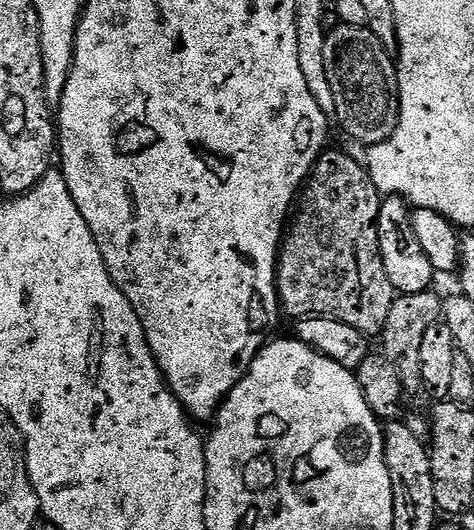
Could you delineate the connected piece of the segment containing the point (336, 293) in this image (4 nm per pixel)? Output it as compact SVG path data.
M326 150L322 152L317 159L317 165L309 173L309 179L305 181L300 193L299 199L295 204L295 211L287 224L287 231L283 236L281 250L277 254L277 298L281 302L282 313L286 317L300 318L302 316L322 316L323 318L335 318L339 322L347 322L347 326L355 326L355 330L364 332L370 338L380 337L383 326L387 322L387 314L391 314L391 306L395 299L395 293L391 286L391 278L387 278L387 270L383 270L383 254L379 250L379 210L383 194L371 182L371 174L368 168L360 159L348 156L345 152L332 152Z

